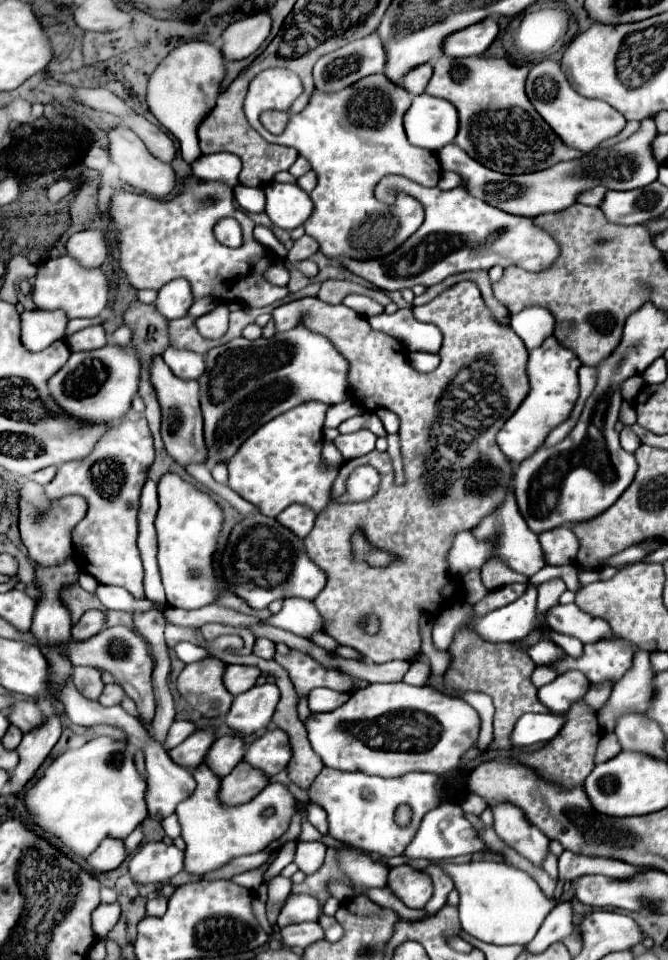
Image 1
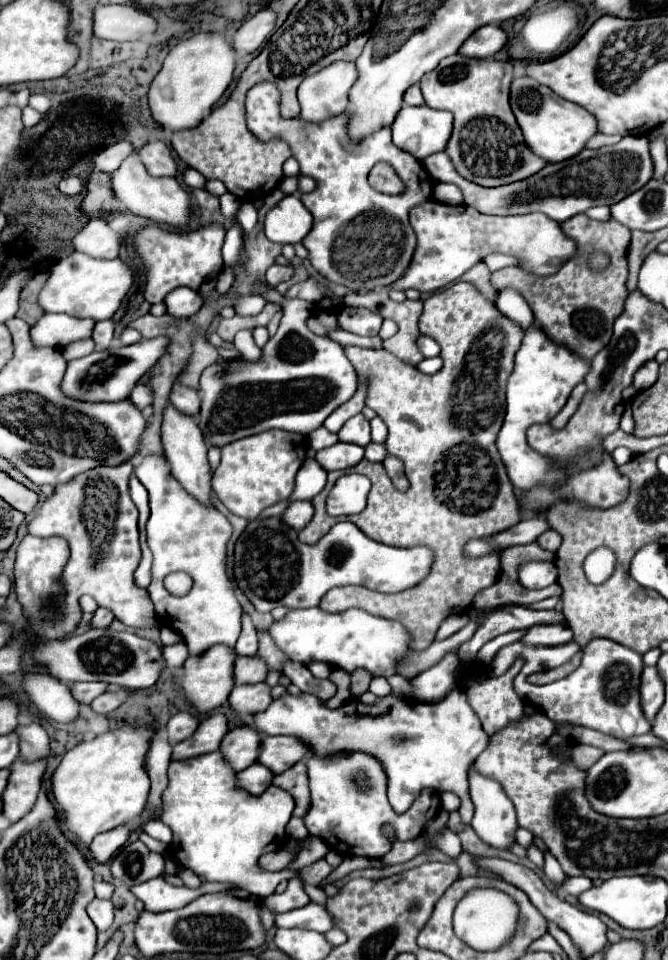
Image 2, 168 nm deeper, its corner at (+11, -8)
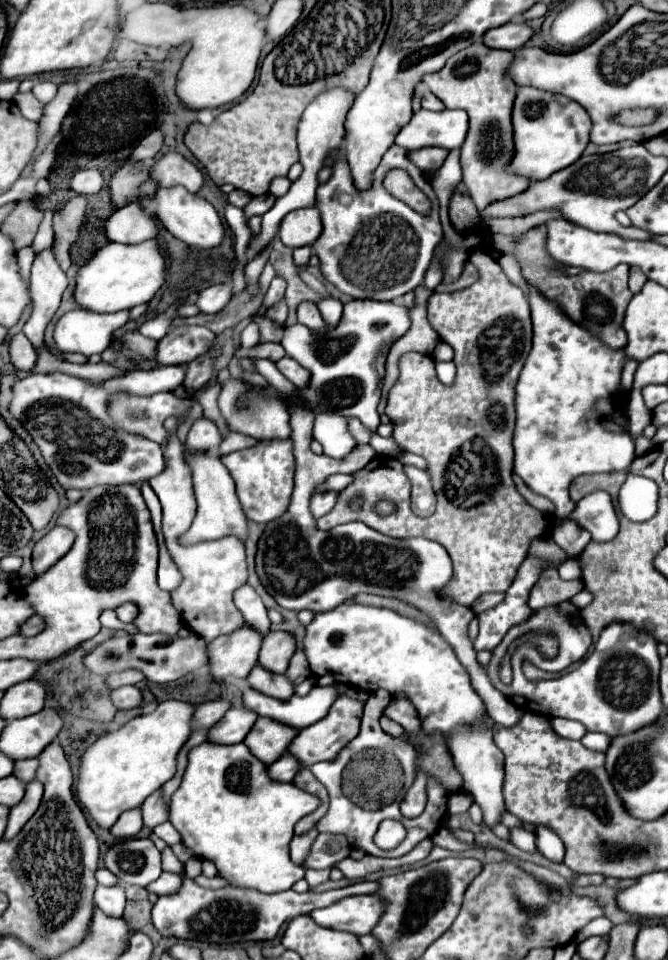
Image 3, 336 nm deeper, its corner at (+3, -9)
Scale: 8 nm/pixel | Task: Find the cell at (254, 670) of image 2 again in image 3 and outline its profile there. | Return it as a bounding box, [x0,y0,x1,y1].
[258,632,296,674]

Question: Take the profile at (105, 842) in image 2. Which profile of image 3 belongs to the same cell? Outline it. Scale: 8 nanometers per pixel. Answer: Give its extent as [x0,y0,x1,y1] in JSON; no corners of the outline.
[112,808,142,840]

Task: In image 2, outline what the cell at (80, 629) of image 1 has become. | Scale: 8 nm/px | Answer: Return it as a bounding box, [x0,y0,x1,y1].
[92,609,114,629]

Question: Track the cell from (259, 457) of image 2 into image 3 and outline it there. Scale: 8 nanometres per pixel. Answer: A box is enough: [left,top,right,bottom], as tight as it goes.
[220,440,294,524]

